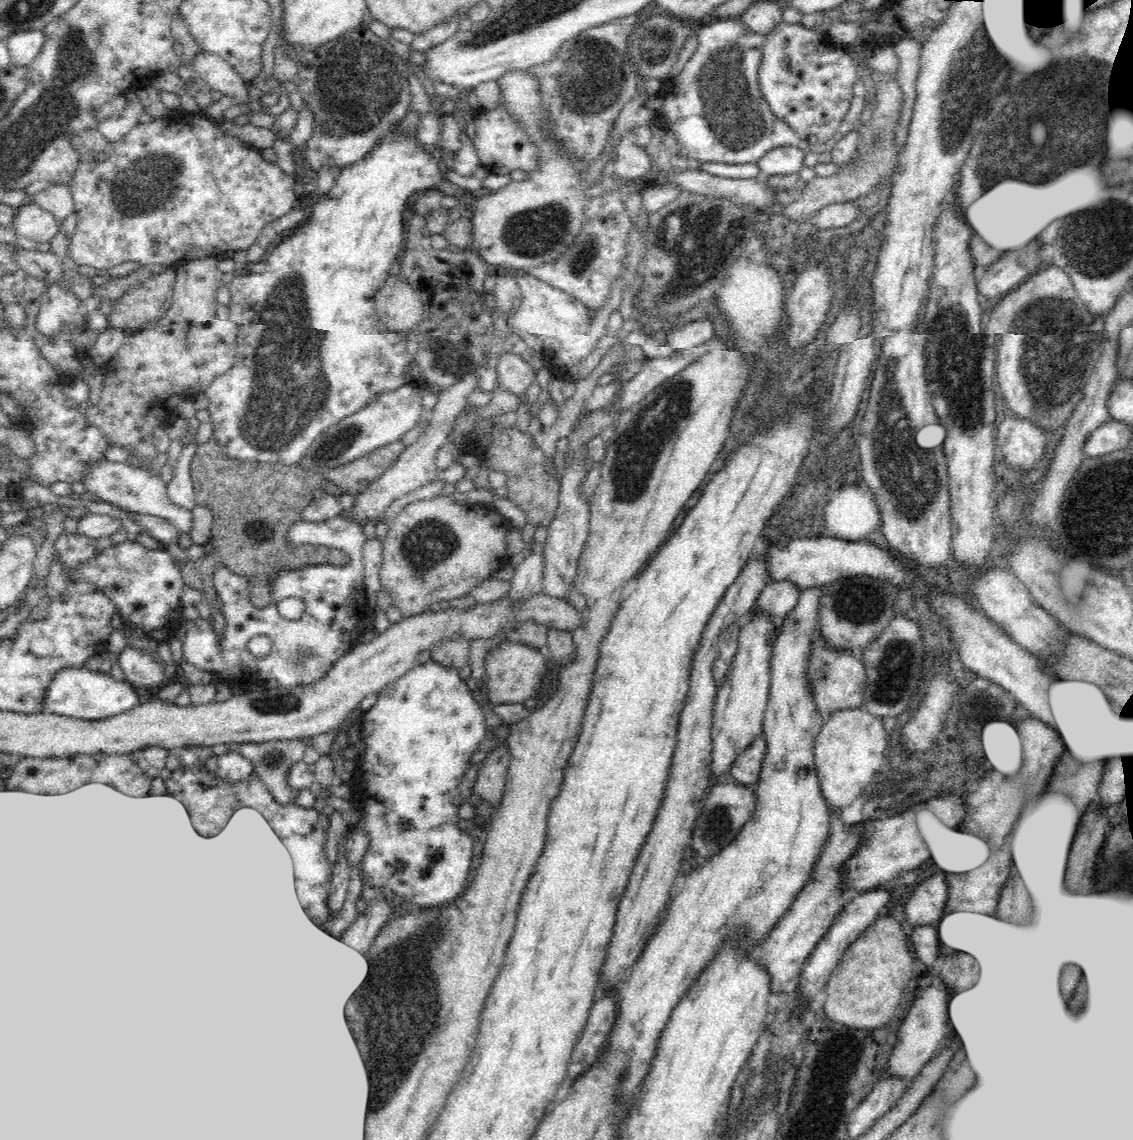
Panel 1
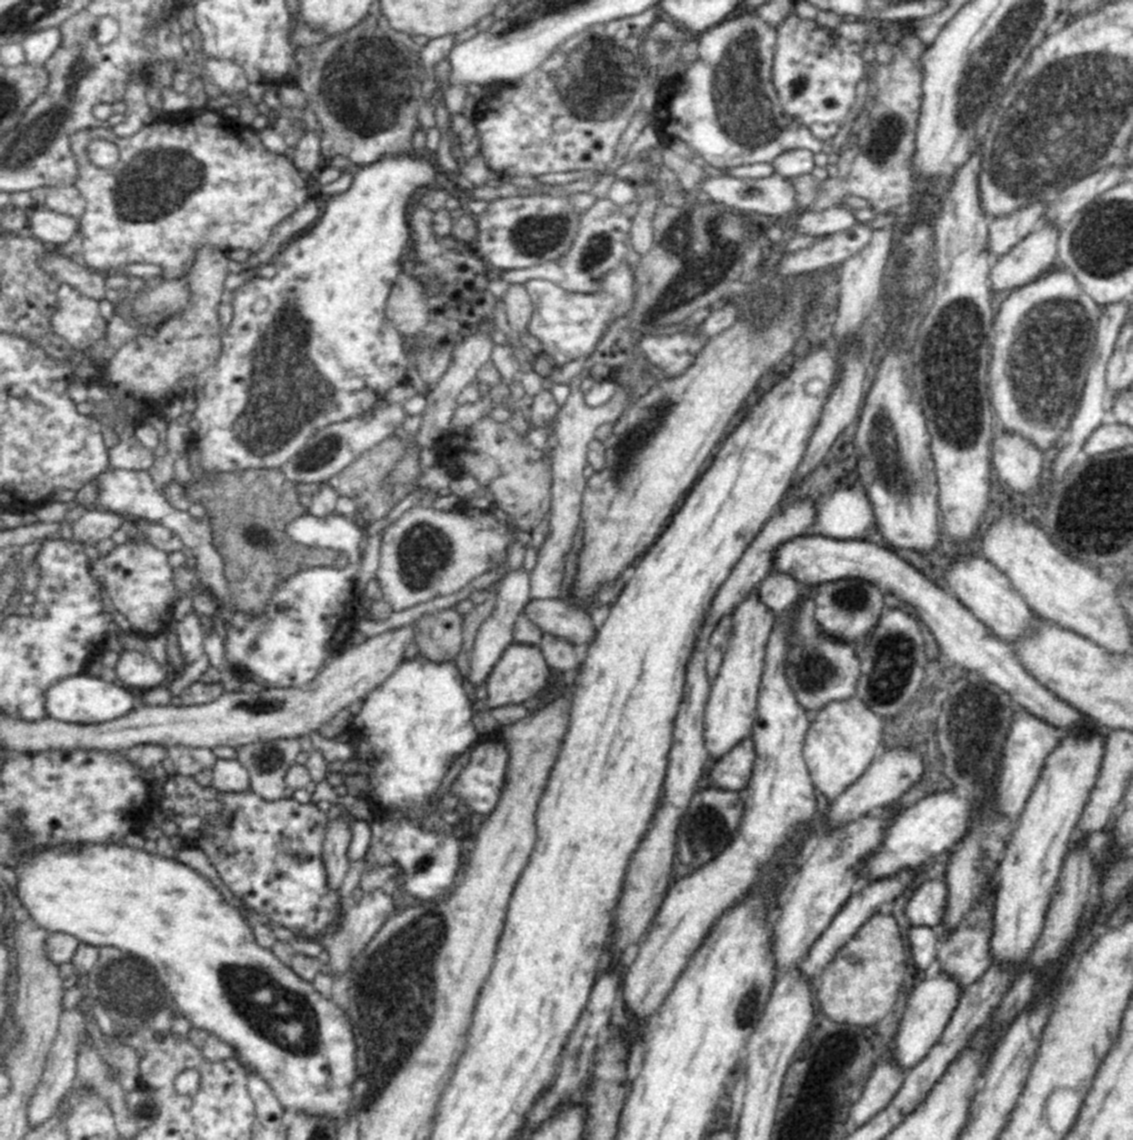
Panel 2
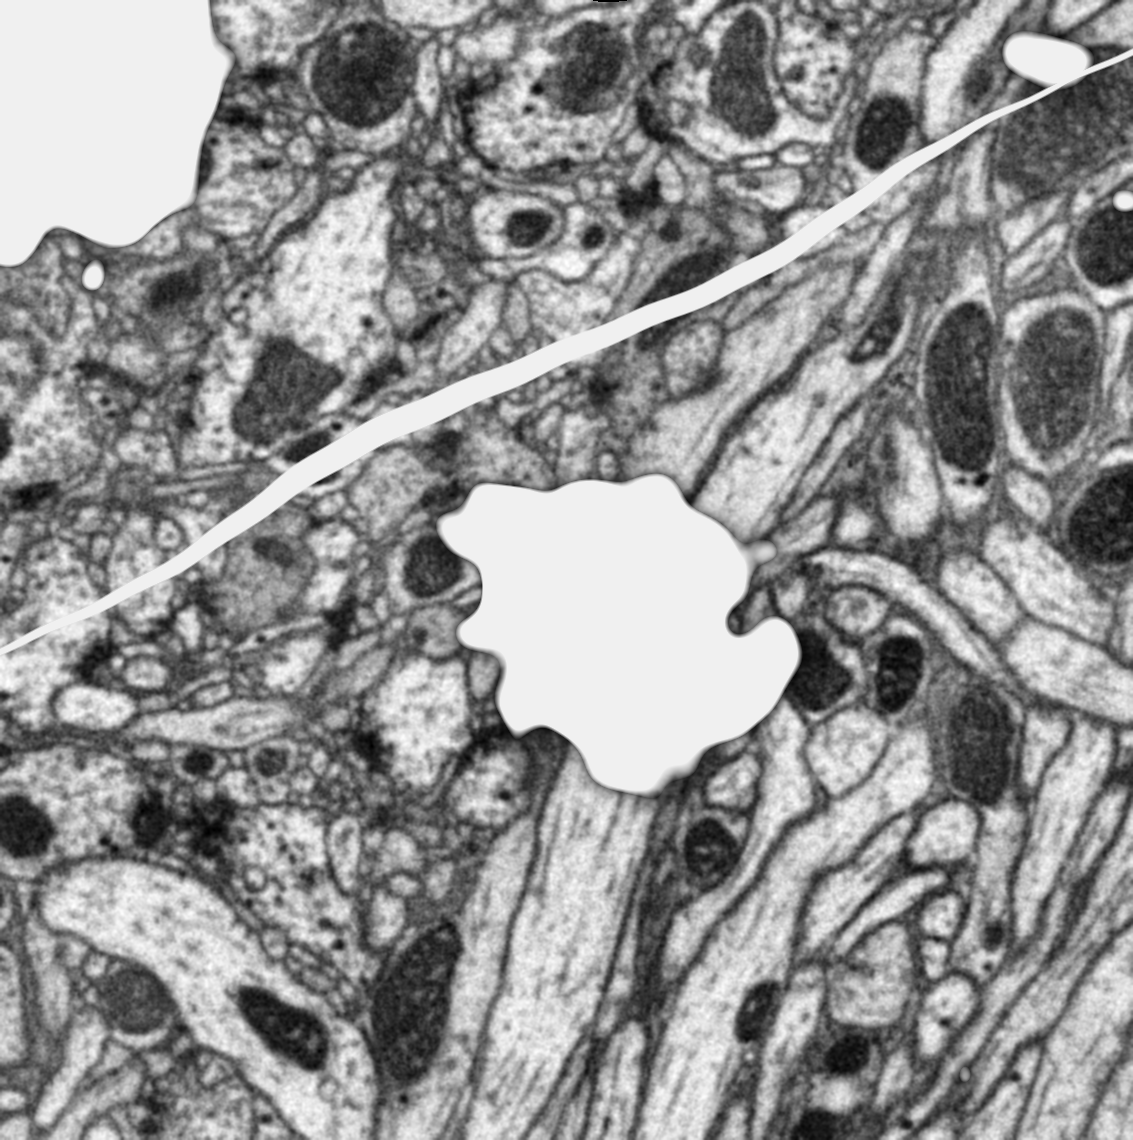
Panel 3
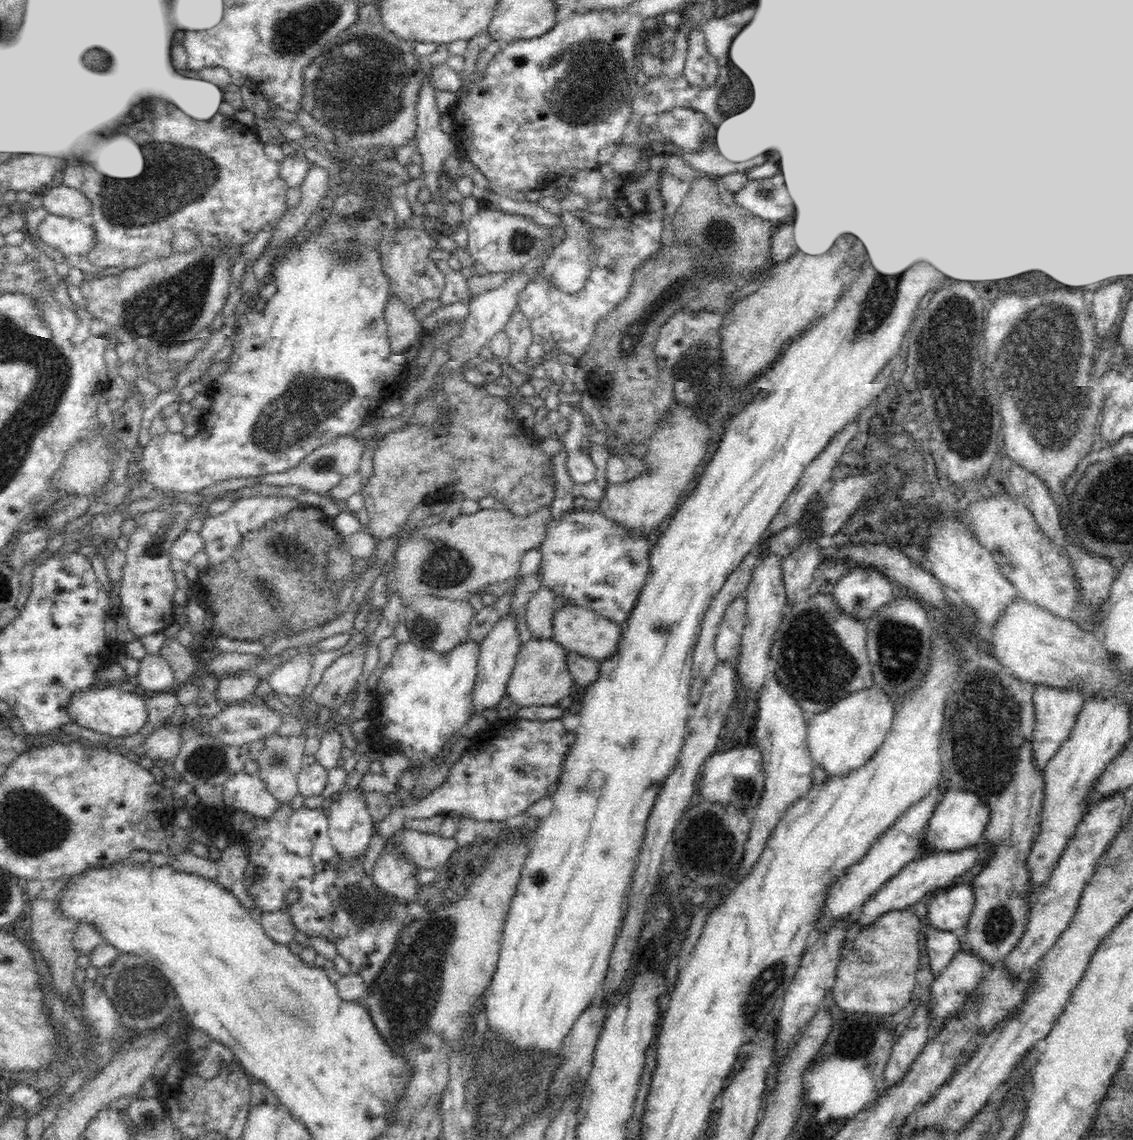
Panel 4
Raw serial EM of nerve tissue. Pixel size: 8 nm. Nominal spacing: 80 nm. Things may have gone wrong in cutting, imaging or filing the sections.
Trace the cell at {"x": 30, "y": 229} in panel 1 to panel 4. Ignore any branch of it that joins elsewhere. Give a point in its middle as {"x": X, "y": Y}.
{"x": 73, "y": 238}

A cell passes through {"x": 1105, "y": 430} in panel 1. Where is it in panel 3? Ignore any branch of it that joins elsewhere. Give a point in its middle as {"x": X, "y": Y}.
{"x": 1122, "y": 454}

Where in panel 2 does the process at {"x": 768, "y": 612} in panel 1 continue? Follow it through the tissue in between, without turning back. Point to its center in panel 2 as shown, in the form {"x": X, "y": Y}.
{"x": 778, "y": 591}

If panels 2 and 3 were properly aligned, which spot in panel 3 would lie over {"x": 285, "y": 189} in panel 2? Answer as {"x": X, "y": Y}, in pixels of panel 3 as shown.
{"x": 280, "y": 179}

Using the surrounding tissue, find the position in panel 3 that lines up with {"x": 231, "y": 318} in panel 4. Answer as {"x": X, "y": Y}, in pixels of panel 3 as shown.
{"x": 233, "y": 306}

